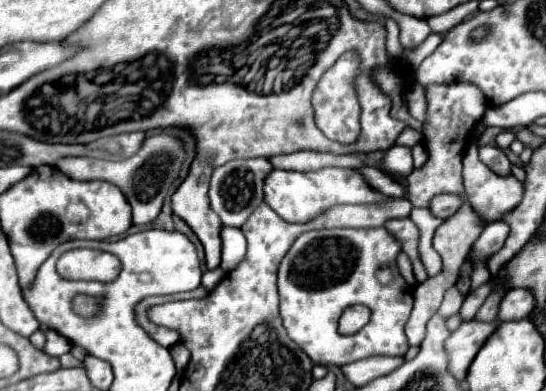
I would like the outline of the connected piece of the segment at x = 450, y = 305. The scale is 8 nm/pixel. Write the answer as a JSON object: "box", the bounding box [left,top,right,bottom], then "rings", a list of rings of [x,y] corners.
{"box":[439,287,465,319],"rings":[[[453,287],[453,289],[449,289],[449,291],[445,293],[445,299],[443,299],[441,307],[439,307],[439,313],[447,319],[447,317],[459,313],[463,301],[465,301],[465,295],[463,295],[457,287]]]}

